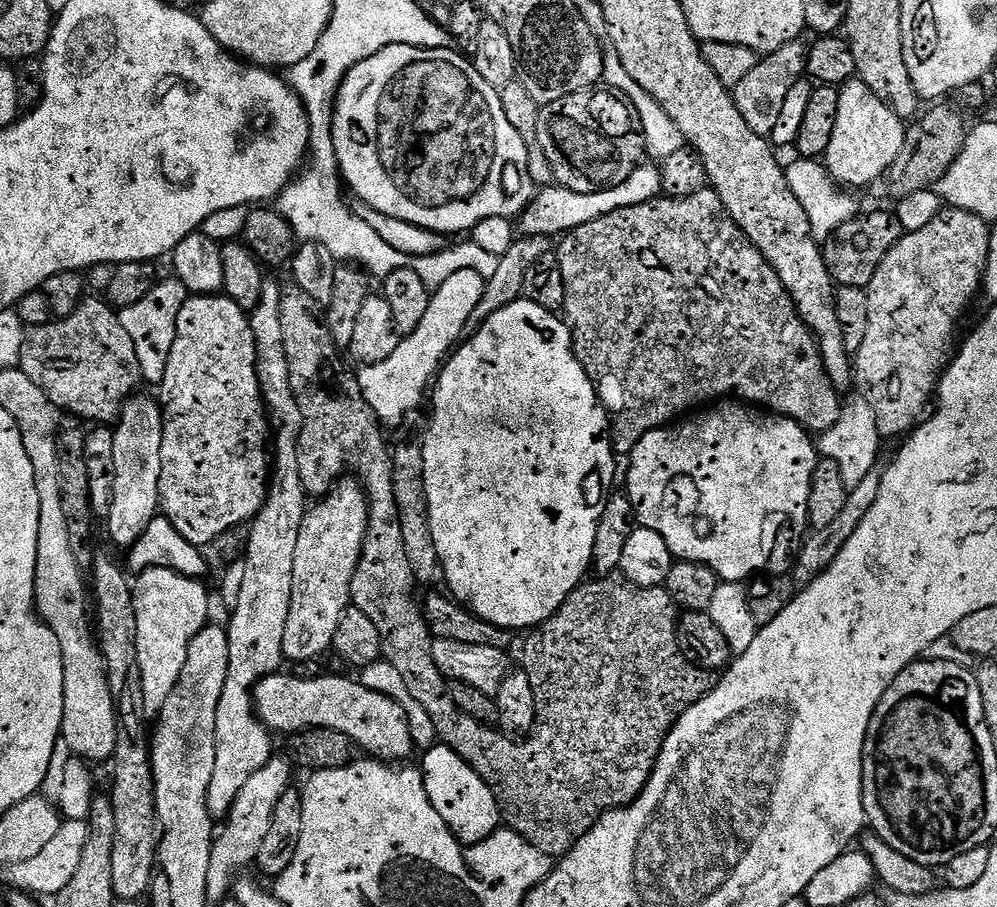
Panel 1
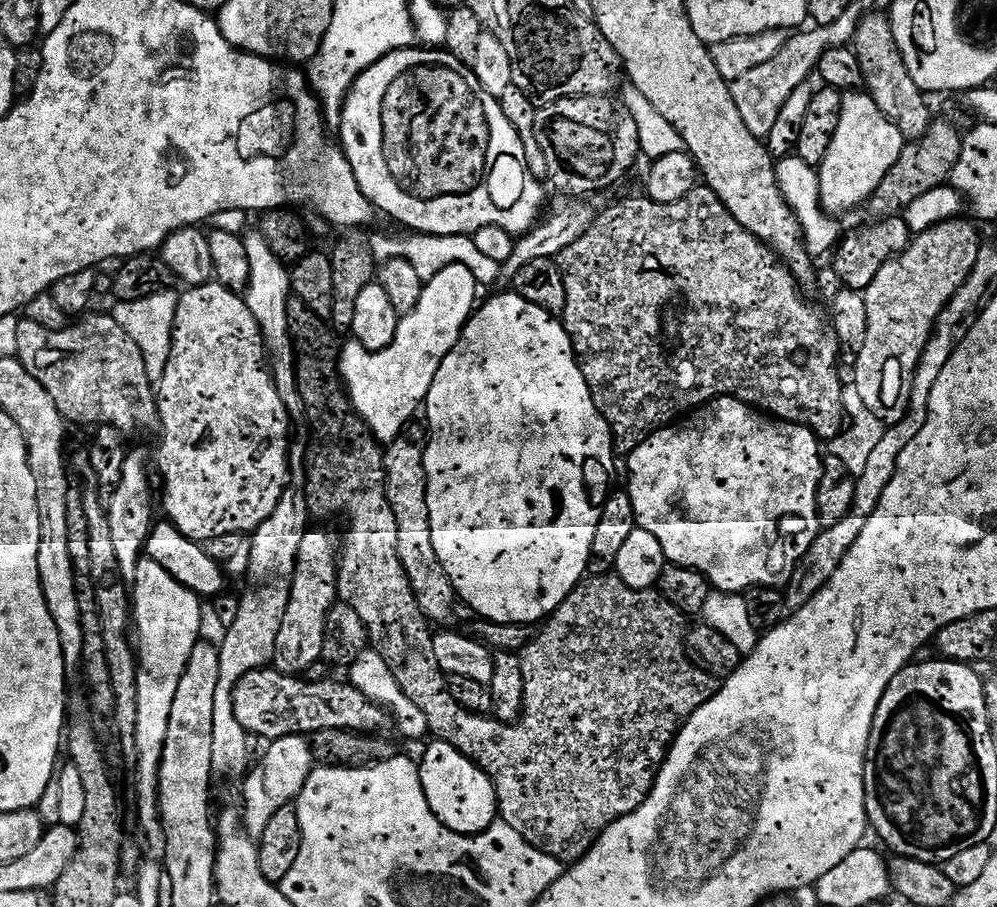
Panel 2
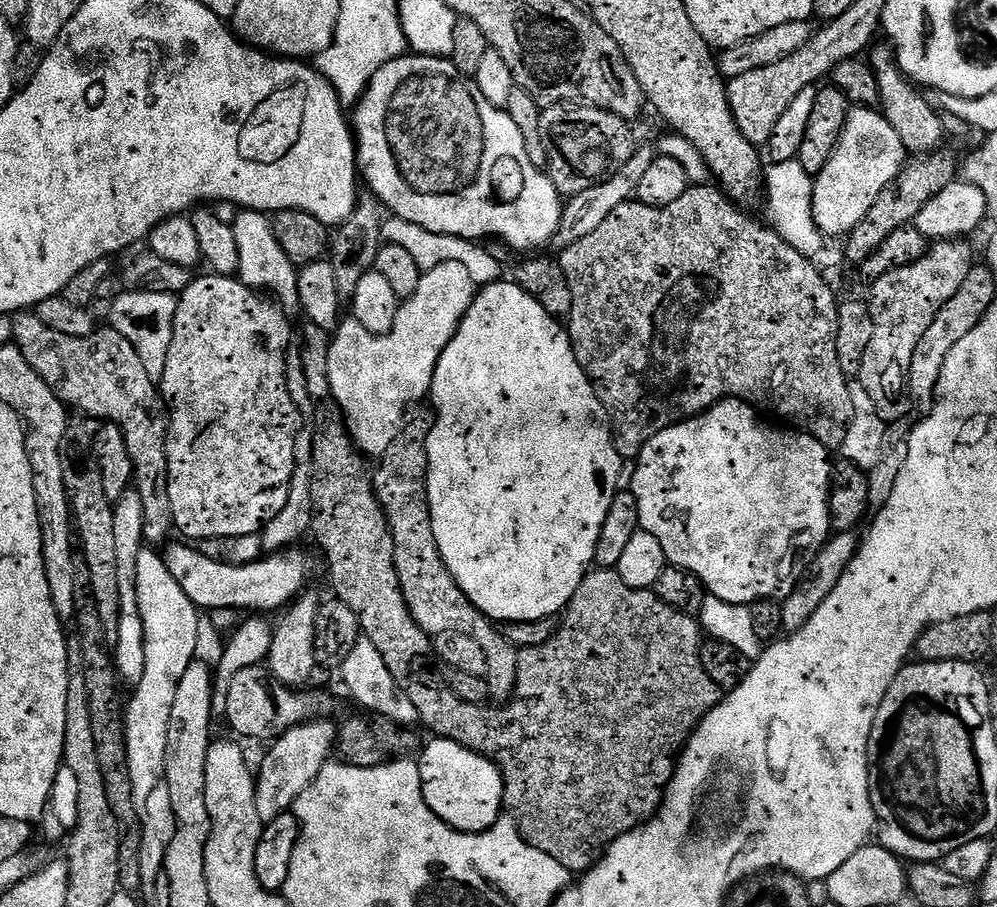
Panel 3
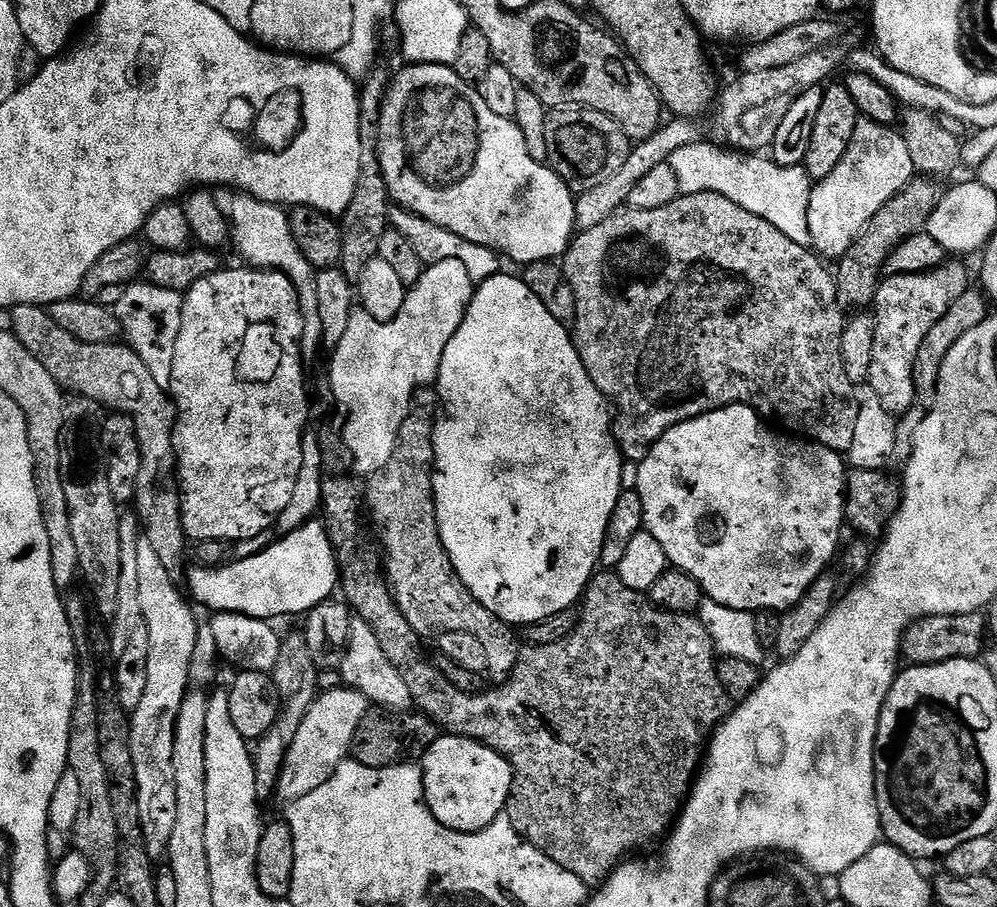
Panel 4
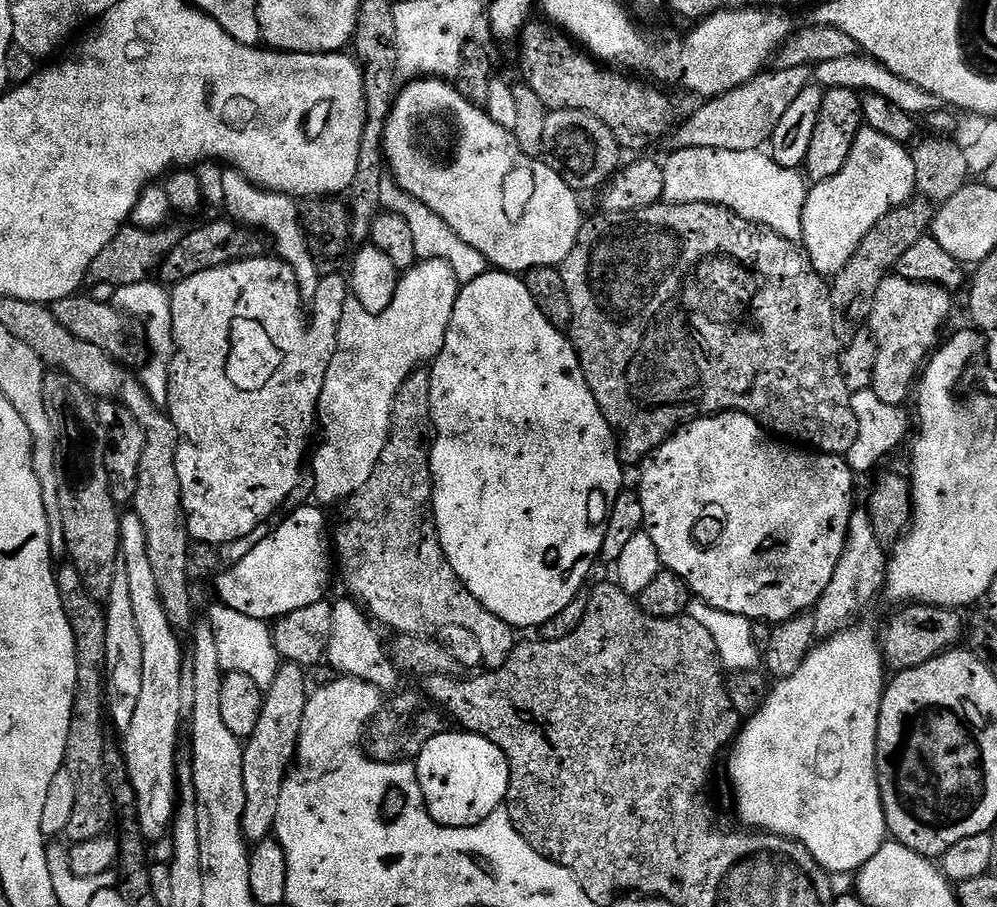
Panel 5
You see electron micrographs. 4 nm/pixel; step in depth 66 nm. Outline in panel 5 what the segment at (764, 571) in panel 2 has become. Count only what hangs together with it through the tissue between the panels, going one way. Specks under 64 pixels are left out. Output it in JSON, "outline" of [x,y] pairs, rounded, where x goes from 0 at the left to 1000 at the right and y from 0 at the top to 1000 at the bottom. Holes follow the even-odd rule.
{"outline":[[[719,454],[717,459],[703,459],[701,463],[692,463],[675,476],[666,486],[666,491],[654,499],[652,506],[645,513],[646,521],[643,523],[640,535],[646,563],[646,582],[656,602],[660,602],[663,623],[669,630],[683,635],[694,652],[695,658],[701,659],[705,665],[716,668],[728,677],[740,677],[755,686],[769,686],[774,690],[786,688],[792,681],[807,678],[811,673],[817,671],[828,646],[832,646],[837,624],[841,624],[841,615],[845,615],[847,592],[851,590],[853,571],[857,563],[855,541],[859,538],[860,529],[847,503],[837,503],[821,496],[797,498],[789,492],[794,493],[775,483],[771,473],[747,454]]]}

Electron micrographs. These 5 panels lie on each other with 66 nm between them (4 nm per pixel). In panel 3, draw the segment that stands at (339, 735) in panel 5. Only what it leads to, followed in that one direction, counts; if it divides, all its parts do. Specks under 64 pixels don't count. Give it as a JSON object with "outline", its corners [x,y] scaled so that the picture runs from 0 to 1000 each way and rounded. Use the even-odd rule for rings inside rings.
{"outline":[[[322,792],[320,794],[315,794],[311,798],[301,798],[297,803],[293,803],[290,807],[284,807],[282,811],[278,811],[276,816],[272,817],[271,824],[273,825],[270,827],[269,830],[265,834],[265,839],[261,842],[261,851],[259,847],[259,854],[257,856],[257,888],[259,889],[259,902],[262,906],[268,906],[270,904],[274,904],[275,902],[279,902],[282,900],[283,896],[290,894],[296,888],[297,881],[300,880],[302,873],[305,872],[306,869],[311,868],[315,862],[315,858],[319,858],[319,853],[324,849],[324,847],[330,841],[329,838],[329,828],[334,828],[335,821],[338,819],[339,816],[339,803],[338,799],[335,797],[332,798],[332,793],[329,792]]]}

